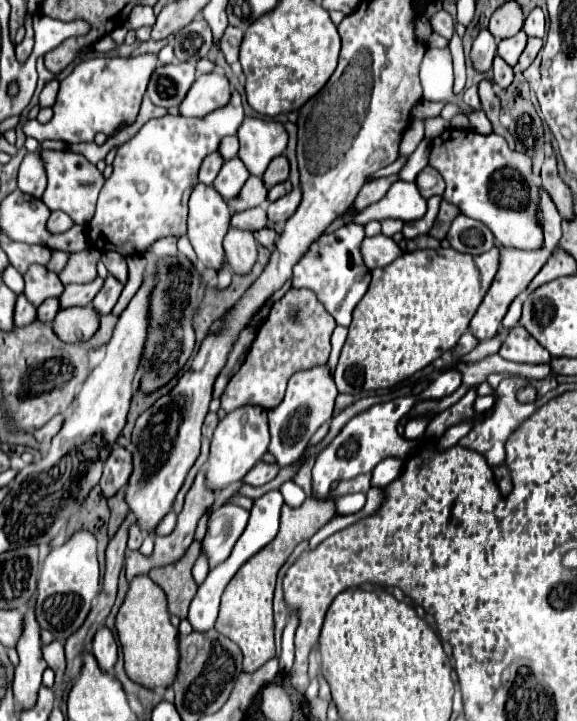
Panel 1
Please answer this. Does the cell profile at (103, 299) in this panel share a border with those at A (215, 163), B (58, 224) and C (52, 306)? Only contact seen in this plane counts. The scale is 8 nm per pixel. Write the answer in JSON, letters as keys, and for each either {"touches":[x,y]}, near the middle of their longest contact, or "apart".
{"A":"apart","B":"apart","C":"apart"}

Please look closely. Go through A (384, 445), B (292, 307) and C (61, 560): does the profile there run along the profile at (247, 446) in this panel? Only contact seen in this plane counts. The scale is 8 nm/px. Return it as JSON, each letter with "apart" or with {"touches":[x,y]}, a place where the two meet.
{"A":"apart","B":{"touches":[247,405]},"C":"apart"}

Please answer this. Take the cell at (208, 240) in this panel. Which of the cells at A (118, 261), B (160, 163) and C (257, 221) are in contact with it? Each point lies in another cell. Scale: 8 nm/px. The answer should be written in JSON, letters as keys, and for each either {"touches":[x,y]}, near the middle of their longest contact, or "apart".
{"A":"apart","B":{"touches":[188,207]},"C":{"touches":[229,219]}}

